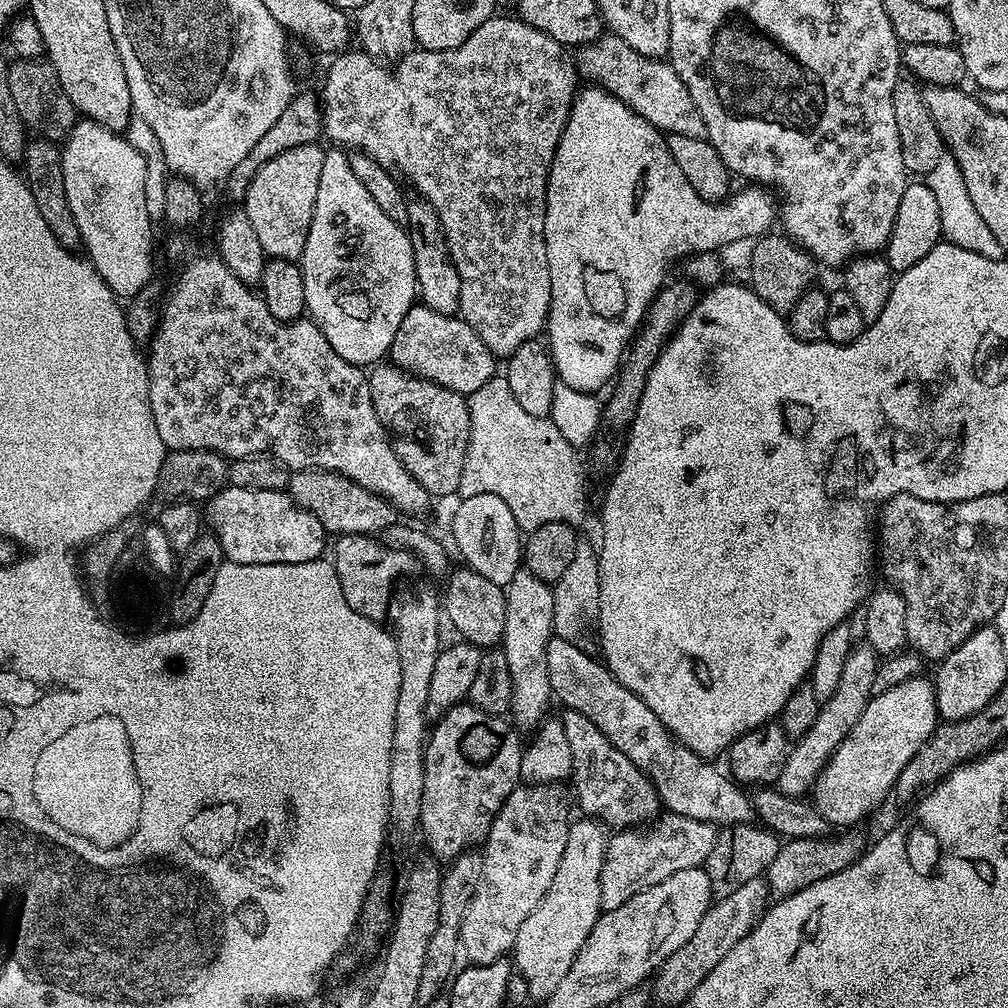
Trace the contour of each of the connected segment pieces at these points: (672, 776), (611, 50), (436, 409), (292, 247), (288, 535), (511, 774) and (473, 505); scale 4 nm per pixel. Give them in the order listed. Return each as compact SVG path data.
M555 635L547 643L546 668L555 699L558 702L559 700L564 702L567 709L590 718L616 749L625 753L636 766L642 769L656 788L661 805L673 815L694 818L695 821L717 826L749 823L754 816L749 795L746 792L744 794L742 792L744 790L725 771L723 773L712 765L715 763L707 762L705 757L700 757L696 752L690 751L680 740L676 739L658 716L636 694L626 690L621 683L618 683L606 664L588 656L580 646L575 641L561 639Z
M601 34L590 44L577 47L574 52L574 63L577 73L585 81L605 88L612 96L617 96L634 114L646 118L650 126L659 132L682 134L686 138L705 138L706 122L690 98L690 90L682 78L672 69L667 59L638 54L634 46L626 46L622 38L611 34Z
M391 362L375 365L368 376L368 385L374 410L385 429L401 428L404 432L412 432L413 440L402 452L406 470L433 497L459 493L470 442L467 399L421 376L411 376Z
M319 143L298 146L270 158L262 170L254 174L242 201L242 210L250 218L250 226L262 242L265 257L274 260L299 261L304 255L306 234L318 198L318 178L322 178L325 149Z
M229 484L214 494L206 504L206 524L211 535L220 541L220 549L230 564L297 564L321 559L324 553L326 533L322 522L302 506L298 506L287 491L250 490Z
M470 702L456 704L450 711L444 713L435 721L428 737L428 743L424 746L424 781L422 782L422 810L420 811L419 831L424 832L424 840L428 843L428 848L433 857L440 862L451 862L464 852L475 849L483 845L488 839L488 831L498 814L498 810L506 802L506 798L521 783L520 758L522 755L521 733L504 716L491 716L488 712L483 712L481 708L475 708Z
M474 494L473 496L465 496L459 501L461 504L457 506L456 513L452 516L452 536L456 539L456 548L464 555L463 563L467 567L473 568L478 574L482 574L482 578L490 578L497 582L507 582L514 578L516 572L522 568L522 532L516 526L514 514L510 514L510 506L506 506L506 502L502 502L502 498L498 498L498 494Z

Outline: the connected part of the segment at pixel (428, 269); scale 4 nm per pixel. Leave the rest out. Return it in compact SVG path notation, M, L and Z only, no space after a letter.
M423 198L409 199L406 231L410 238L410 246L414 250L419 303L430 306L430 310L438 310L438 314L457 315L460 311L462 282L458 278L458 270L454 266L452 255L448 253L448 243L440 219L430 201Z

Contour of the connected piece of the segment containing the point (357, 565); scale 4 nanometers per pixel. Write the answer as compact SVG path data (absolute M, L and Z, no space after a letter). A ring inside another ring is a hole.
M375 535L341 536L335 542L334 563L346 602L350 602L350 607L358 610L358 614L377 622L383 621L389 615L389 605L393 602L392 587L396 584L396 575L414 563L413 557L407 551L388 547Z

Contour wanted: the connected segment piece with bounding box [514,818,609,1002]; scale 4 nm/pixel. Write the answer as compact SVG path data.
M591 818L573 819L568 825L566 850L562 850L562 862L558 862L558 874L546 890L542 902L534 906L530 918L522 922L514 949L514 968L526 980L529 997L543 1002L558 990L562 978L574 966L578 950L590 938L590 930L598 922L600 906L600 878L602 862L606 854L609 833L605 825Z

